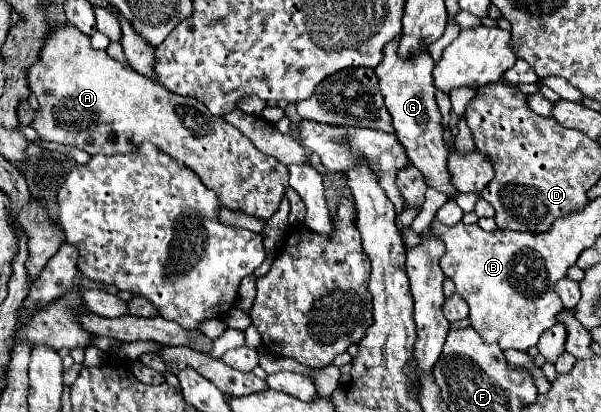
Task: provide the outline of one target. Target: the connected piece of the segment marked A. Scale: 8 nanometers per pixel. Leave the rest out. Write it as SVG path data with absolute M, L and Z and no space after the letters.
M67 22L49 26L47 44L43 44L39 60L27 68L27 82L39 102L39 110L35 112L31 128L35 128L39 138L47 142L73 146L93 156L129 152L133 146L149 140L175 160L189 166L201 178L201 182L207 184L207 188L217 192L223 206L263 220L271 218L285 198L285 190L289 188L285 164L279 164L279 160L271 156L263 156L263 152L259 152L251 140L247 140L221 116L211 116L203 102L189 96L171 94L155 80L147 80L147 76L135 72L131 66L113 60L105 50L95 50L91 46L91 38L83 36L83 32L71 28Z

